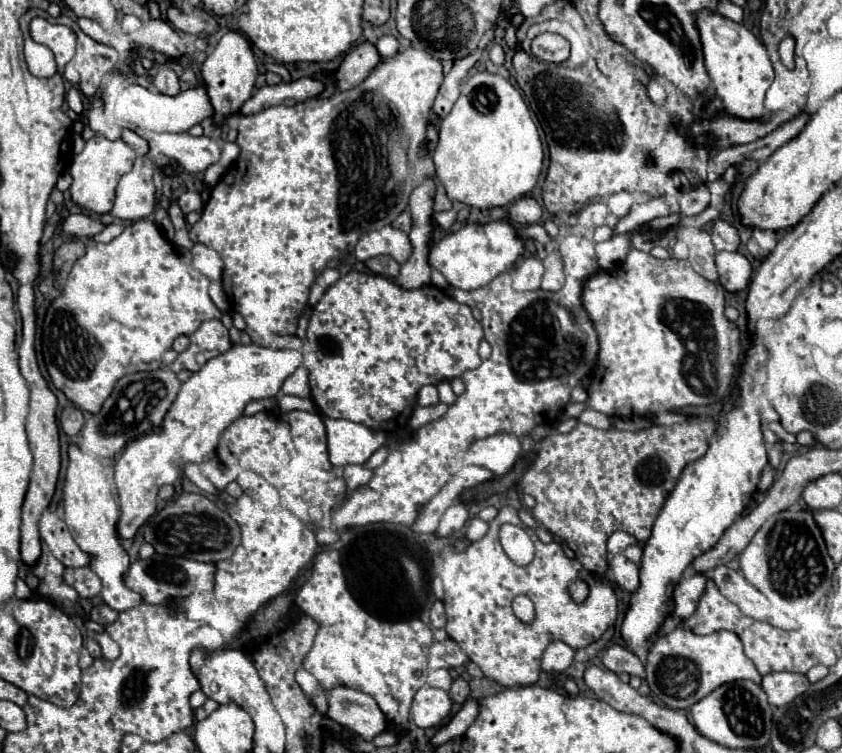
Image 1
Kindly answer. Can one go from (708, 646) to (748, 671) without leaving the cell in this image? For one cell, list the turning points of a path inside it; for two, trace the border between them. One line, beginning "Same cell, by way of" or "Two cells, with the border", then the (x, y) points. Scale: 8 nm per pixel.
Same cell, by way of (721, 652), (729, 664)

